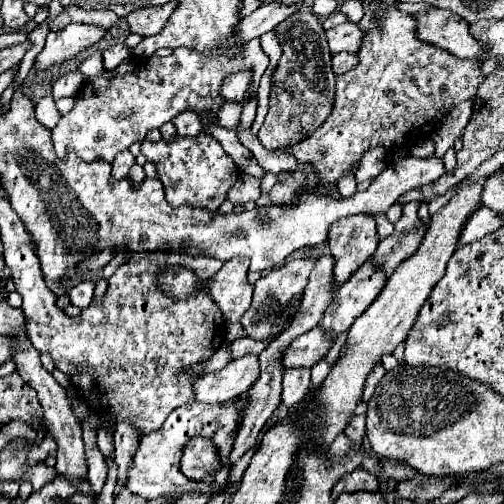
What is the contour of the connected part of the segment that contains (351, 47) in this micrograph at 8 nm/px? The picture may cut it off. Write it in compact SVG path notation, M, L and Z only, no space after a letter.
M351 21L337 25L327 31L327 43L331 53L341 53L341 51L355 53L361 45L361 29Z

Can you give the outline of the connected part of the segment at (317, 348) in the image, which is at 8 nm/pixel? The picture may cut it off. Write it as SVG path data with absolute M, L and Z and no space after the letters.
M313 327L311 331L299 335L281 355L281 367L311 367L315 361L323 359L331 347L329 335L323 329Z

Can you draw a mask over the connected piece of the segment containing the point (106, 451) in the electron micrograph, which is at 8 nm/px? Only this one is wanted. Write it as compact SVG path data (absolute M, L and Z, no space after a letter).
M97 429L97 447L105 457L109 457L113 453L113 435L105 429Z

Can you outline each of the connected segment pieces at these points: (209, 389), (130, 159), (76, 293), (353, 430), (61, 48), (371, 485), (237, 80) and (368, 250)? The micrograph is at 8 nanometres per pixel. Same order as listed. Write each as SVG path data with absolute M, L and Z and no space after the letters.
M245 355L245 357L233 359L221 371L199 375L193 381L195 401L209 403L209 405L231 401L239 397L243 391L247 391L257 377L259 377L257 355Z
M129 151L119 153L111 163L113 165L113 179L125 179L129 175L129 169L133 167L133 163L135 163L135 157Z
M81 281L69 289L69 299L73 305L85 309L93 299L93 291L95 291L95 281Z
M355 415L353 421L349 423L345 435L347 435L351 441L361 441L361 439L363 439L363 433L365 433L365 417L363 417L363 415Z
M69 23L61 31L51 31L47 35L47 43L43 51L37 55L33 69L35 71L49 71L67 59L73 59L79 51L97 45L105 37L105 31L101 27L93 25L81 25L81 23Z
M361 467L353 469L351 473L343 475L335 487L333 487L333 497L343 493L343 491L379 491L379 483L377 477Z
M239 73L239 75L233 75L233 77L227 77L221 85L221 95L227 99L227 101L245 101L249 97L249 79L251 79L251 73Z
M369 215L345 217L345 221L331 229L327 241L335 257L335 285L339 287L365 263L367 257L373 255L379 241L375 219Z

